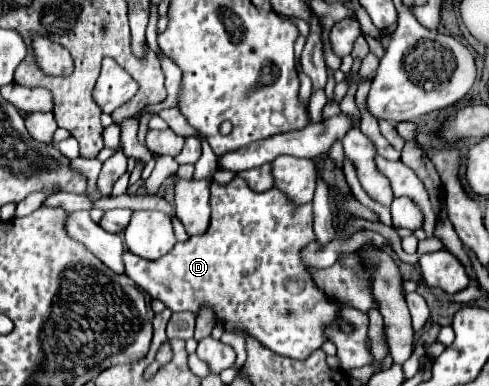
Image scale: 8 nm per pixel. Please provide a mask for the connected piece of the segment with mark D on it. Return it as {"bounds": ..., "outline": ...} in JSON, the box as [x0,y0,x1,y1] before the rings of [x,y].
{"bounds":[123,176,341,360],"outline":[[[233,176],[233,180],[225,186],[215,180],[211,182],[211,222],[207,232],[191,236],[187,242],[177,242],[167,256],[155,262],[143,260],[131,252],[123,254],[123,262],[127,276],[151,298],[159,298],[173,312],[187,310],[197,316],[201,306],[209,306],[217,324],[223,324],[225,332],[243,332],[275,354],[305,360],[311,352],[321,348],[323,342],[327,342],[325,324],[337,322],[337,304],[341,304],[339,298],[317,288],[313,276],[307,272],[307,264],[301,260],[301,250],[315,240],[311,204],[293,206],[283,192],[277,192],[277,188],[253,192],[243,178]]]}

